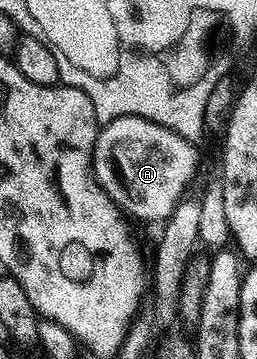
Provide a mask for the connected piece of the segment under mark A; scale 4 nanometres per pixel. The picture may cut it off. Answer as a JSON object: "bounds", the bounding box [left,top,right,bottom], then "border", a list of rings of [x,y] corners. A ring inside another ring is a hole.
{"bounds":[93,115,197,224],"border":[[[124,115],[98,130],[93,176],[126,216],[160,224],[169,218],[197,175],[197,151],[193,147],[190,140],[155,121]]]}

